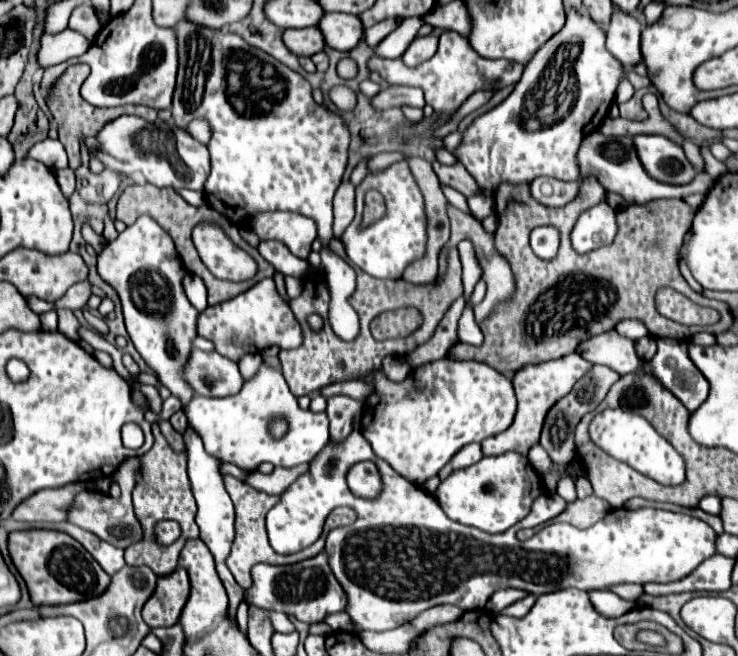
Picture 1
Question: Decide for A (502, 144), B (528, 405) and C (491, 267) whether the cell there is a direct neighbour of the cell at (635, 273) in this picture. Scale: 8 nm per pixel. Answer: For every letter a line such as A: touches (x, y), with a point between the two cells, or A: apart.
A: touches (512, 185)
B: touches (541, 361)
C: touches (508, 265)

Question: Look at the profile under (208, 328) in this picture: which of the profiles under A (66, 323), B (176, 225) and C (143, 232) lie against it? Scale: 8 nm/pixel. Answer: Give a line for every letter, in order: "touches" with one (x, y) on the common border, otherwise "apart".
A: apart
B: touches (232, 298)
C: touches (196, 324)

